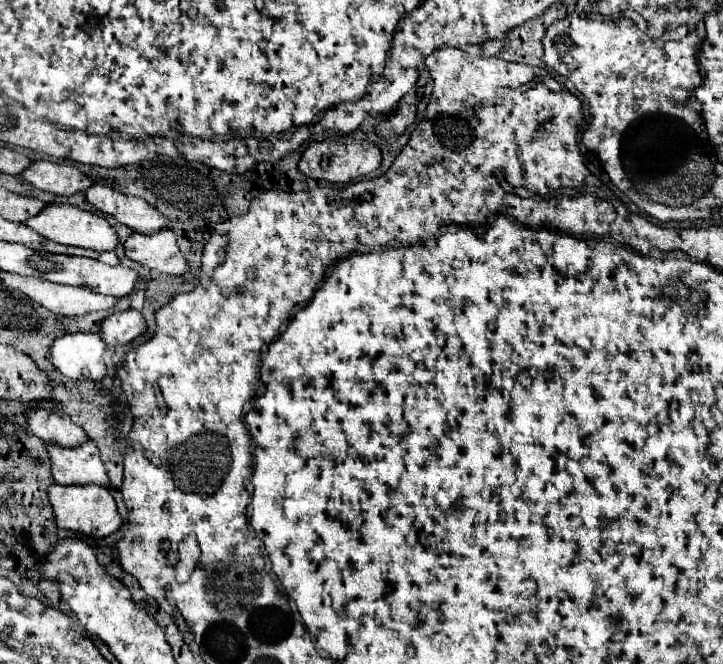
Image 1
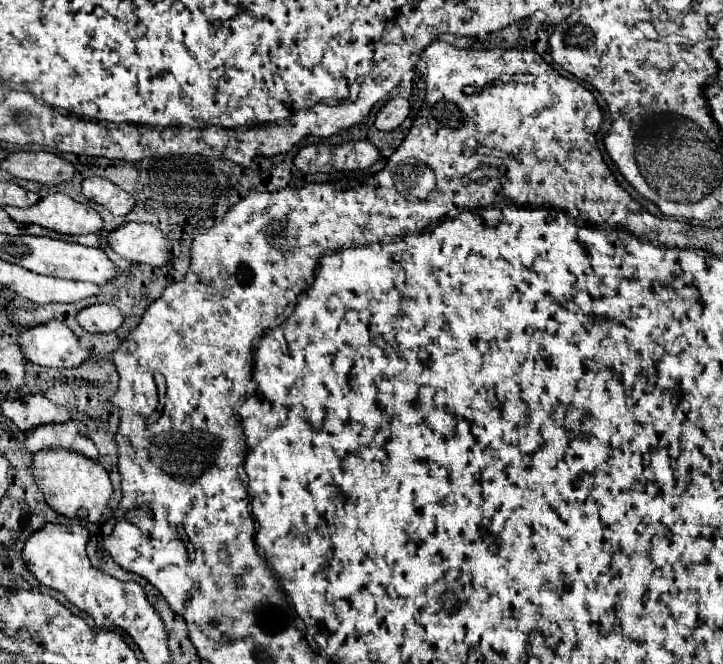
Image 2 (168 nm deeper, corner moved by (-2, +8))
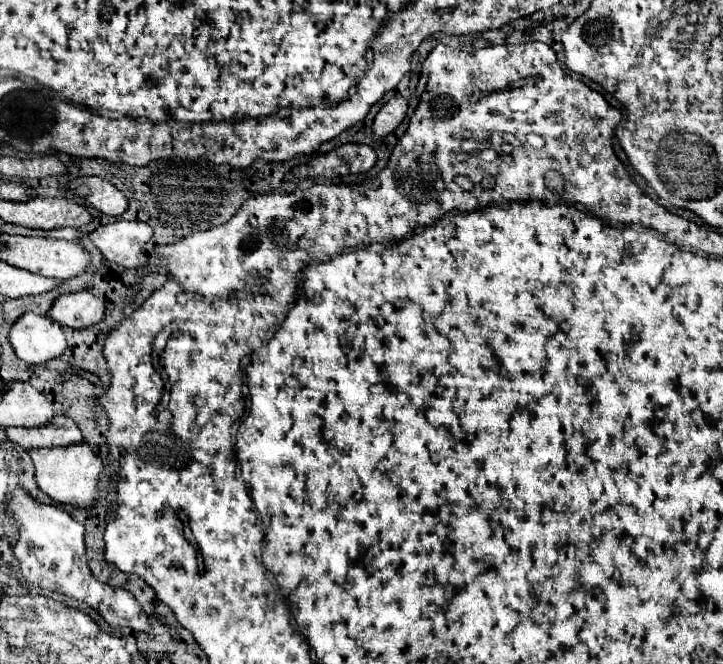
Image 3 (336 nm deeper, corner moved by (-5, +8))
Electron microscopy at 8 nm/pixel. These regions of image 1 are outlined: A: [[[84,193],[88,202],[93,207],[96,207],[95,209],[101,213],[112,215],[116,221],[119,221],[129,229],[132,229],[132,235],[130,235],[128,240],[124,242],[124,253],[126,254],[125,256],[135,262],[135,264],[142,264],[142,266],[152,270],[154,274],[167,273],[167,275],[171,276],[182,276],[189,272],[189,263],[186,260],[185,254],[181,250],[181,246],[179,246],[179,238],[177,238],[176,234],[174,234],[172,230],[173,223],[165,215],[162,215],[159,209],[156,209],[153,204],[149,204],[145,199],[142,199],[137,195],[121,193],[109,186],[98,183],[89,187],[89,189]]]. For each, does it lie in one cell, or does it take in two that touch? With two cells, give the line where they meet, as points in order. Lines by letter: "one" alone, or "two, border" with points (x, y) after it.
A: two, border (171, 229), (164, 228), (154, 234), (133, 232)

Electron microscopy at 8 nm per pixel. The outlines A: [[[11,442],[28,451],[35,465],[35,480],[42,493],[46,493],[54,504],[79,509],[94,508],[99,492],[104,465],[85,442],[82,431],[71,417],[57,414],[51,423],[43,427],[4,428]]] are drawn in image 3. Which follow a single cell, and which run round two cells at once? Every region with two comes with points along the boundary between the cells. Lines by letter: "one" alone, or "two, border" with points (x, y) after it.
A: two, border (84, 442), (60, 446), (41, 446), (32, 448), (28, 452)

